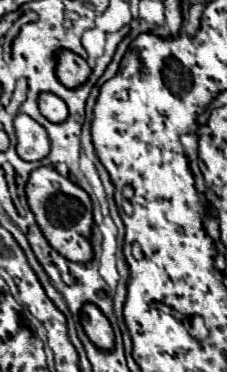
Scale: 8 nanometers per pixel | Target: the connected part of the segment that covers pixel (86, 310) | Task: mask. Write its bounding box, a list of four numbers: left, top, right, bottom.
[80,305,114,351]

